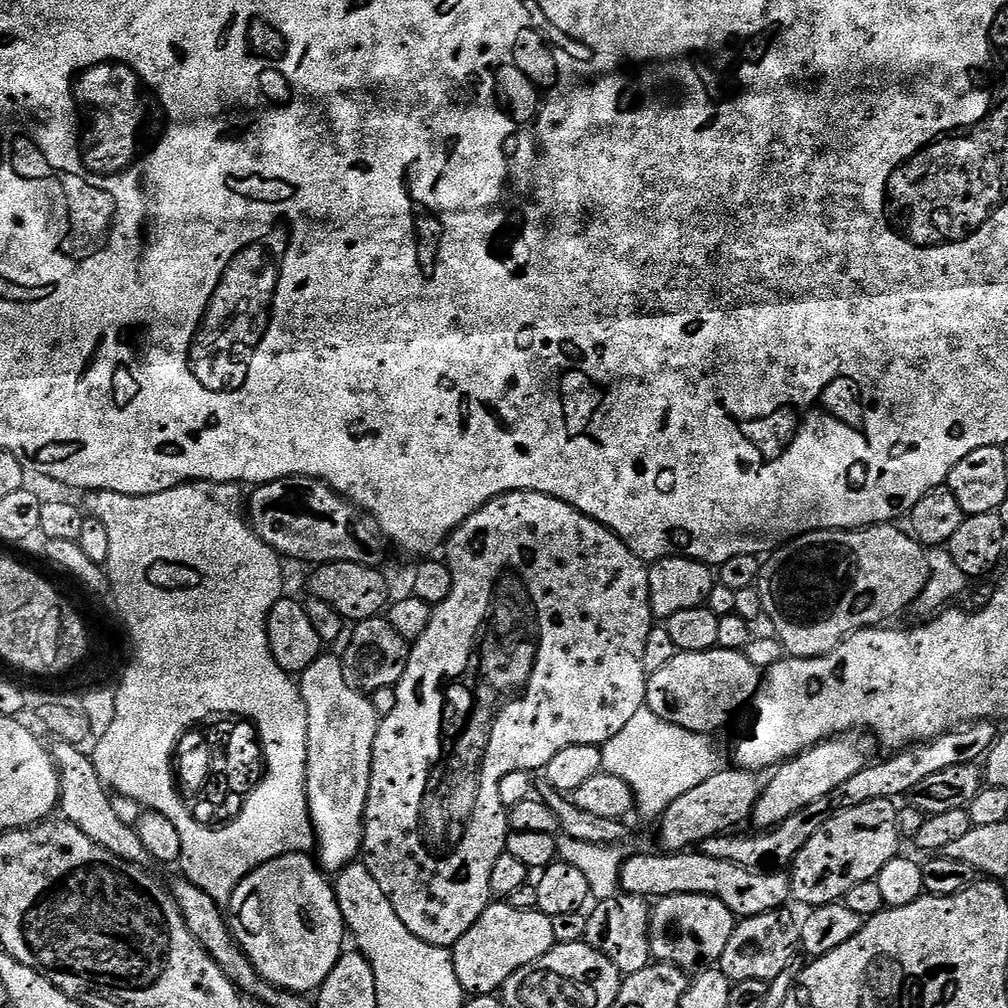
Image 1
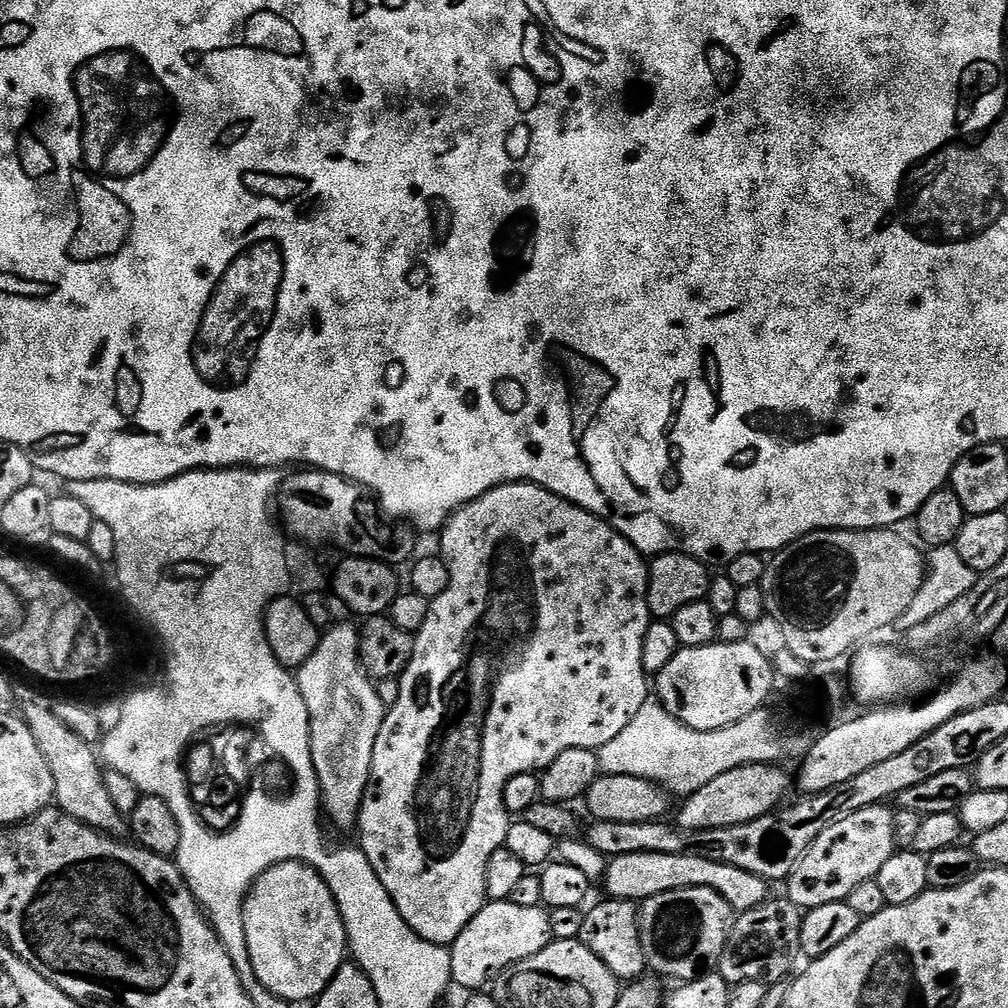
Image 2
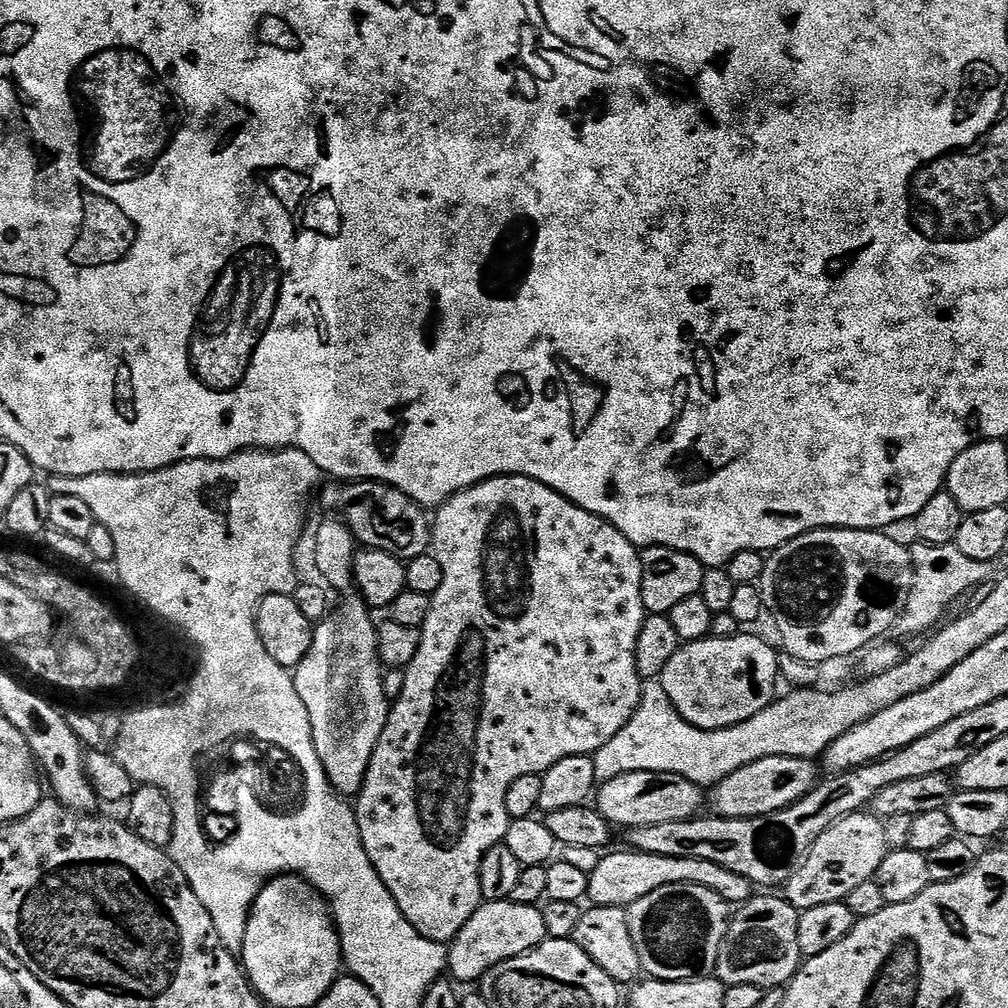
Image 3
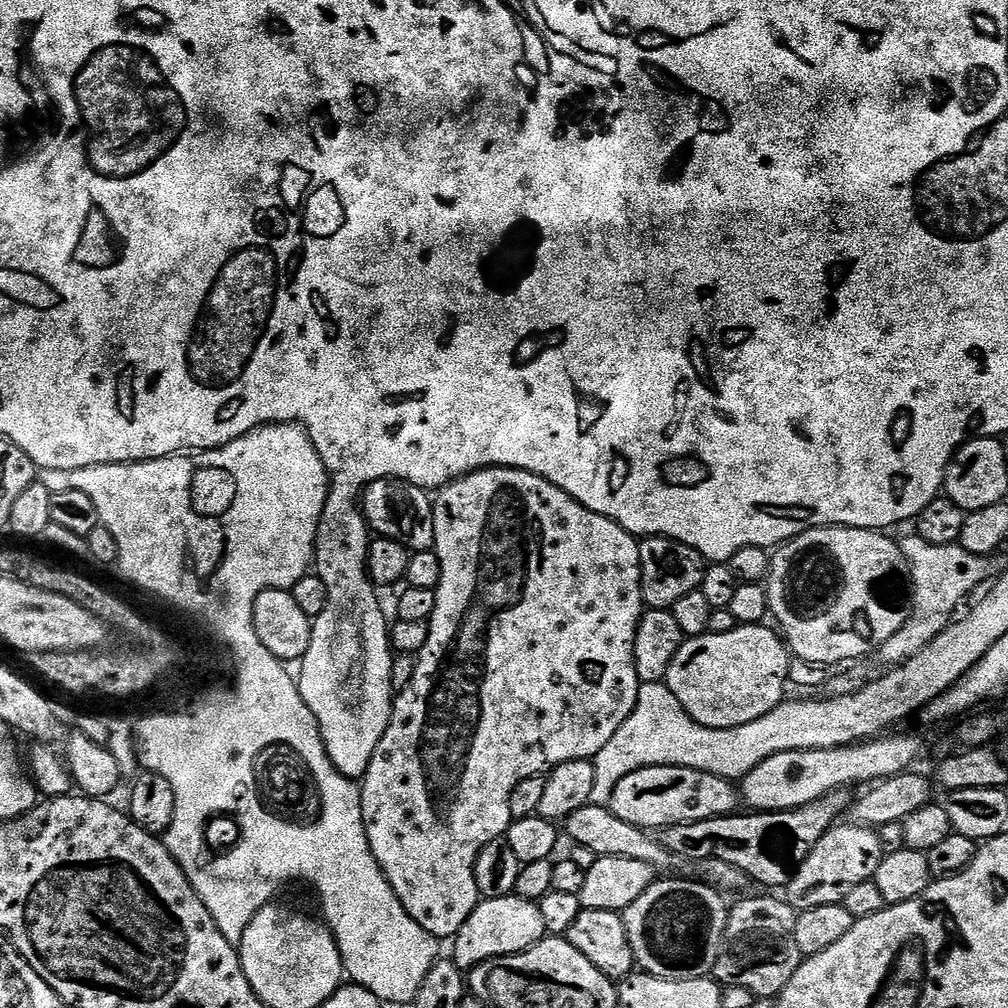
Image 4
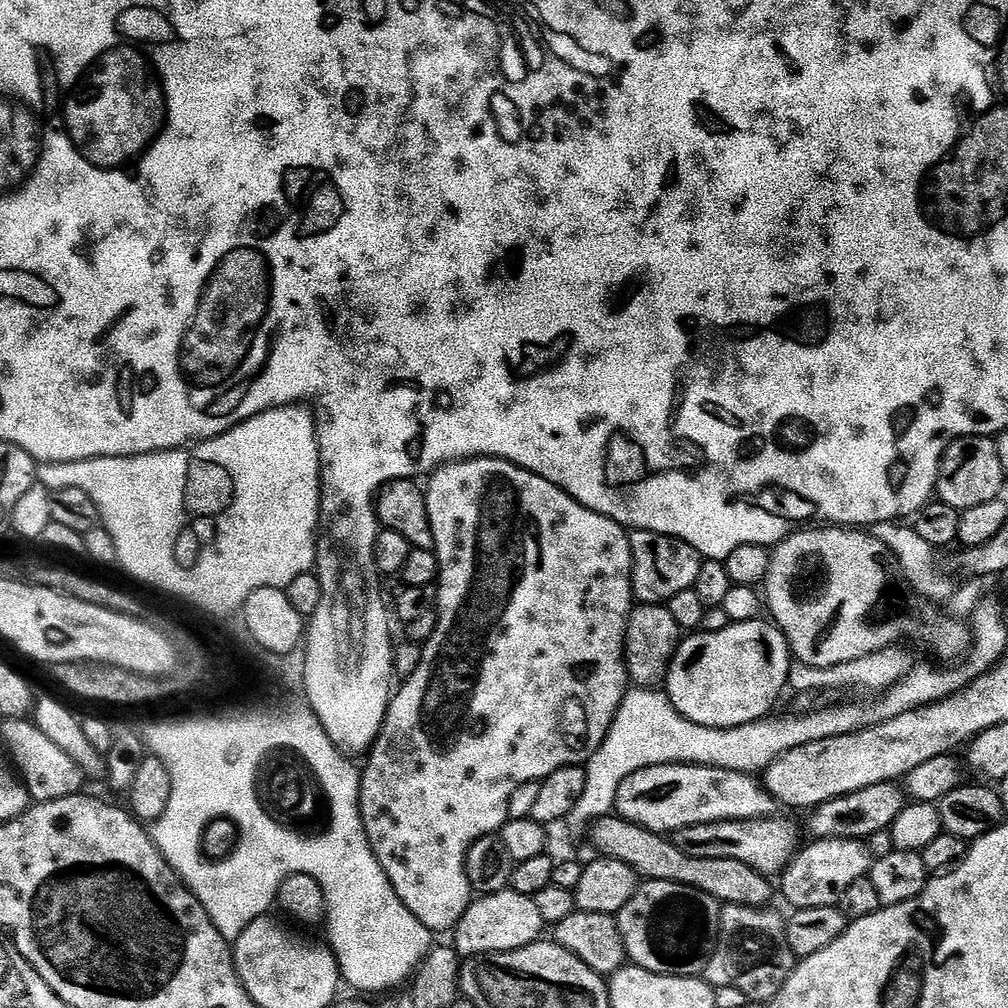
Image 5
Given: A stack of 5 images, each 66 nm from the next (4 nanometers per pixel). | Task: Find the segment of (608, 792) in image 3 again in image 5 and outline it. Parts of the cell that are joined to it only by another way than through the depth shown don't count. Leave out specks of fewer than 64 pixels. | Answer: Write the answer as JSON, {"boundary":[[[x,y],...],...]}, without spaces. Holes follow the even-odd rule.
{"boundary":[[[659,764],[646,770],[638,770],[618,786],[615,815],[634,822],[651,832],[675,834],[683,828],[699,824],[713,824],[723,820],[758,820],[768,818],[777,811],[778,805],[762,787],[755,775],[746,772],[734,772],[721,768],[707,768],[701,764]]]}

